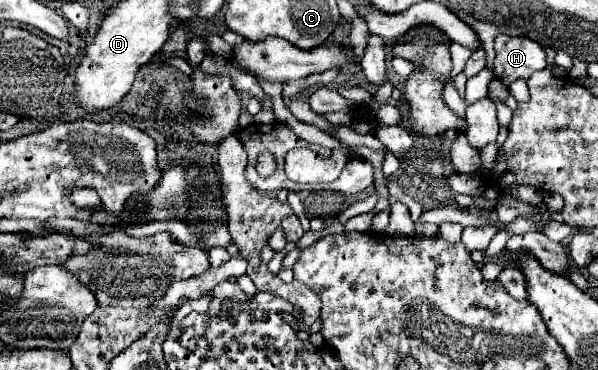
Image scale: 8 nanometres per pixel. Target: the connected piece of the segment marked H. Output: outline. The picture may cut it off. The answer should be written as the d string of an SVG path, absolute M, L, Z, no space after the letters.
M498 35L494 39L494 75L508 87L516 79L530 79L534 71L540 71L546 67L546 51L532 39L528 37L508 37L508 35Z

